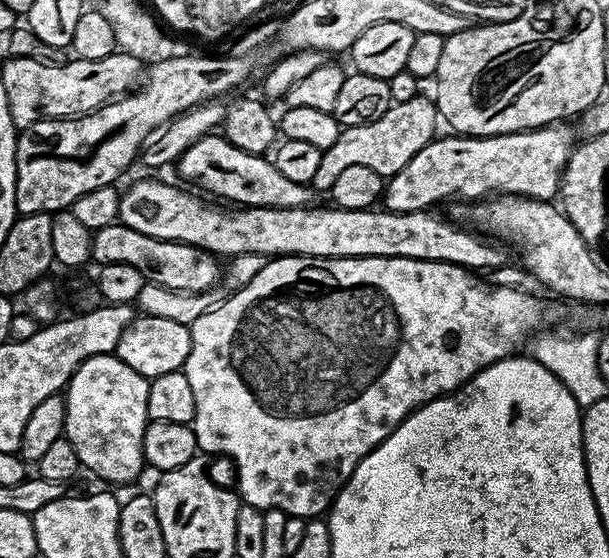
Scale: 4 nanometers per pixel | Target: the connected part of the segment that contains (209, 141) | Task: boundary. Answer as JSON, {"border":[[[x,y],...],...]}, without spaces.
{"border":[[[218,132],[208,133],[188,147],[176,161],[177,168],[183,183],[191,182],[186,184],[191,187],[199,186],[194,188],[199,191],[207,190],[218,198],[227,198],[234,202],[230,204],[237,204],[242,208],[300,208],[311,205],[316,197],[313,185],[288,180],[288,176],[282,175],[280,168],[276,168],[269,157],[244,152],[244,148],[236,148],[236,144],[232,144]]]}

